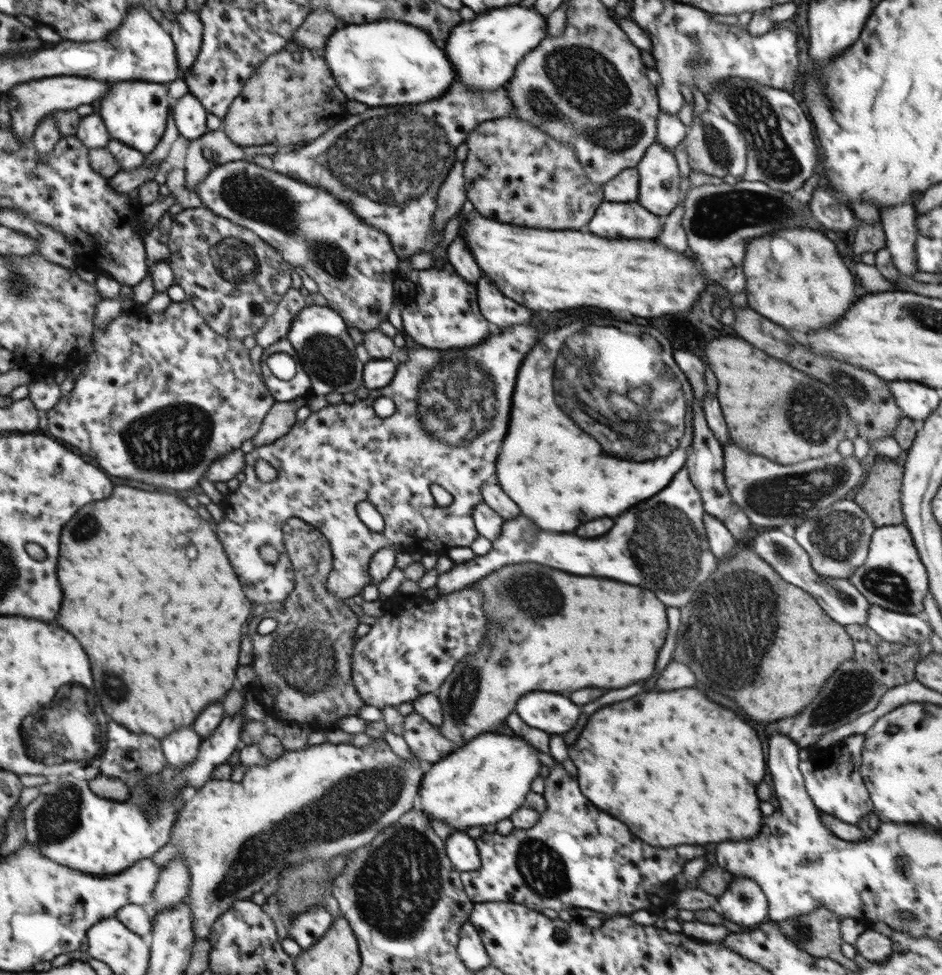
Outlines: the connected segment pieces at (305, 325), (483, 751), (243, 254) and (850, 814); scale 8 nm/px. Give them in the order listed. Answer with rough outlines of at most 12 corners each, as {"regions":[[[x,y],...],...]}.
{"regions":[[[302,308],[287,339],[314,395],[354,393],[363,364],[341,314]],[[480,734],[426,767],[421,811],[462,832],[523,807],[543,764]],[[175,209],[175,284],[218,334],[259,333],[290,270],[253,230]],[[864,735],[801,764],[818,811],[856,825],[872,810],[861,778]]]}

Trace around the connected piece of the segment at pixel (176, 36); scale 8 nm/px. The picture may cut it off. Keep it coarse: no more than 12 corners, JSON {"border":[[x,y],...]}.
{"border":[[196,12],[177,13],[170,34],[181,78],[197,61],[205,26]]}

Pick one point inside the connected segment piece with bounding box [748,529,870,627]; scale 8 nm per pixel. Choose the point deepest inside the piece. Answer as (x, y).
(842, 601)

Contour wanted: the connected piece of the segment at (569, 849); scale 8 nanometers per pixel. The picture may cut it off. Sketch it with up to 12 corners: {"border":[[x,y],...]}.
{"border":[[562,764],[529,829],[476,839],[473,903],[633,916],[702,846],[654,848]]}

